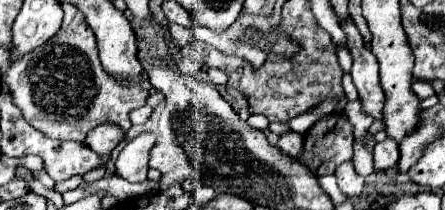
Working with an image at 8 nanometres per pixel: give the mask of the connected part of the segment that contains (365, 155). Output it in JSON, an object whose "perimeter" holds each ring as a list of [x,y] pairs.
{"perimeter":[[[359,140],[353,142],[353,164],[359,176],[369,176],[373,172],[373,152],[367,152],[365,144]]]}

